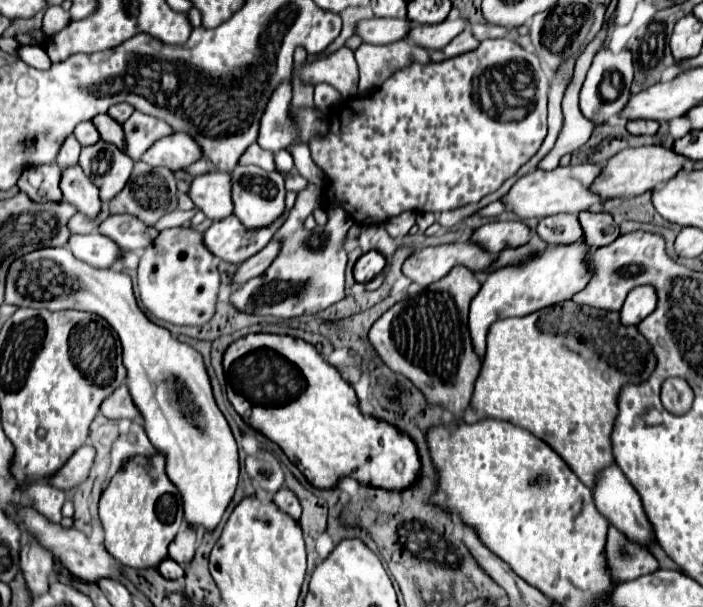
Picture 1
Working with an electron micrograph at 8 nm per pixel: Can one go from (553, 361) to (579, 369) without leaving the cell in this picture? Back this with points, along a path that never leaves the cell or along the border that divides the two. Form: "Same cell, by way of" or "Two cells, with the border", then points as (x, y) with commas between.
Same cell, by way of (568, 357)

